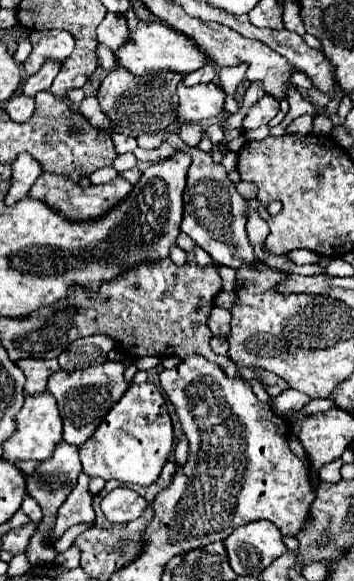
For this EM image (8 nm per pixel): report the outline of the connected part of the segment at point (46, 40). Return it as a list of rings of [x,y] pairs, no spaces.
[[[64,29],[50,31],[30,31],[32,53],[24,61],[24,69],[28,75],[34,75],[48,57],[64,61],[74,51],[74,37]]]

